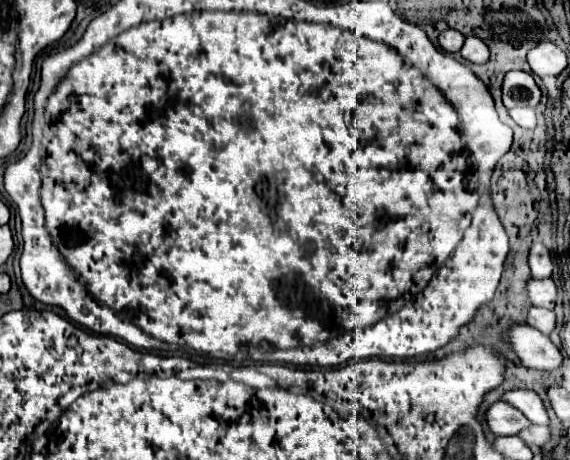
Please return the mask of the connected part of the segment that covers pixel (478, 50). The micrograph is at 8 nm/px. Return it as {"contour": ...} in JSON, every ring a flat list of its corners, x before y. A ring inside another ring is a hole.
{"contour":[[468,36,462,44,460,56,472,64,486,64,490,58,490,52,488,52,488,46,480,38]]}

